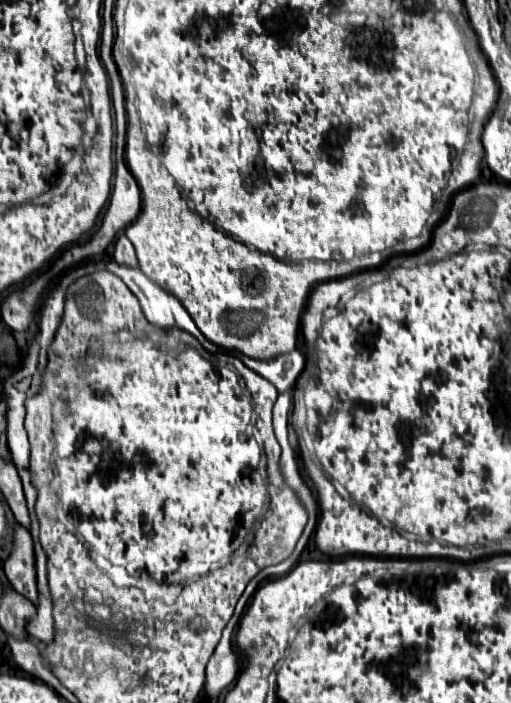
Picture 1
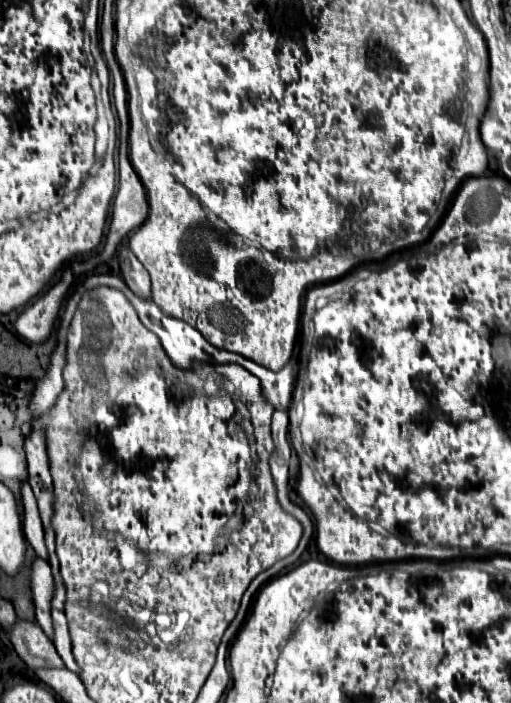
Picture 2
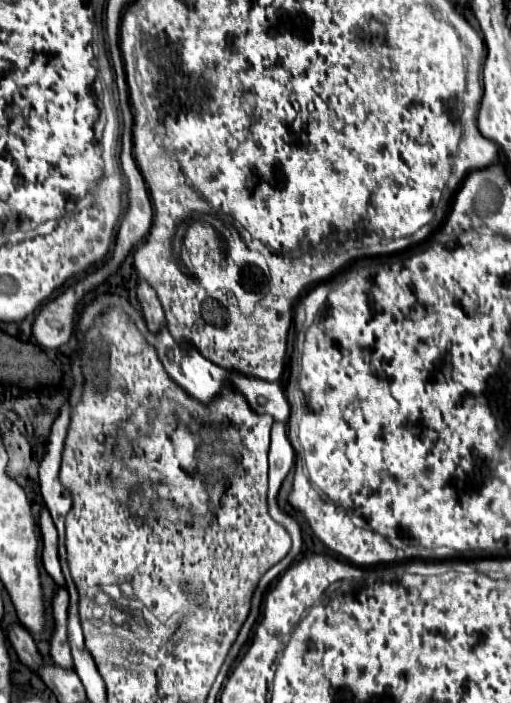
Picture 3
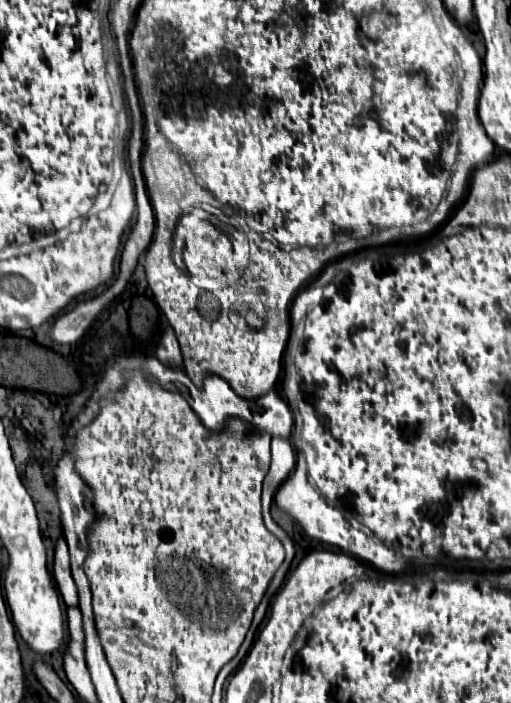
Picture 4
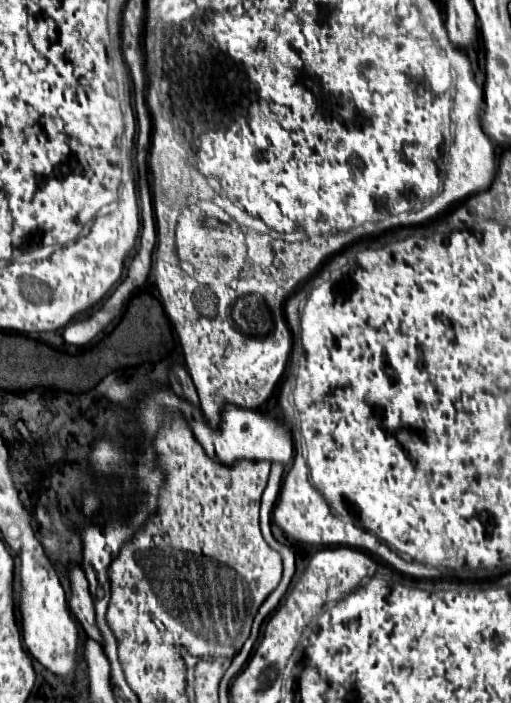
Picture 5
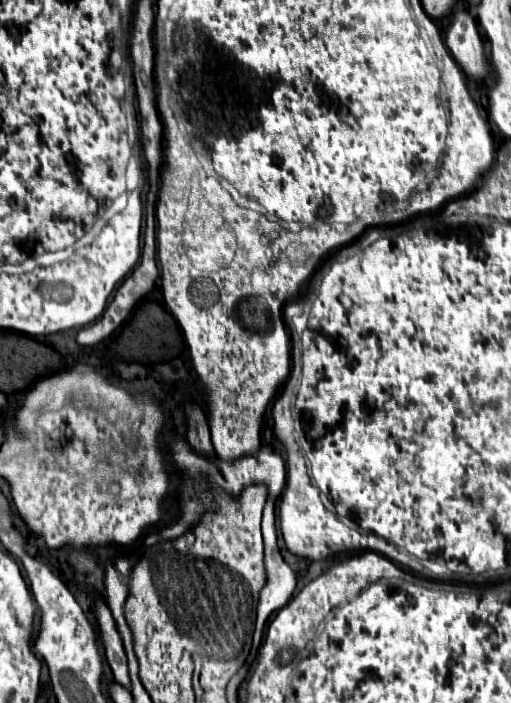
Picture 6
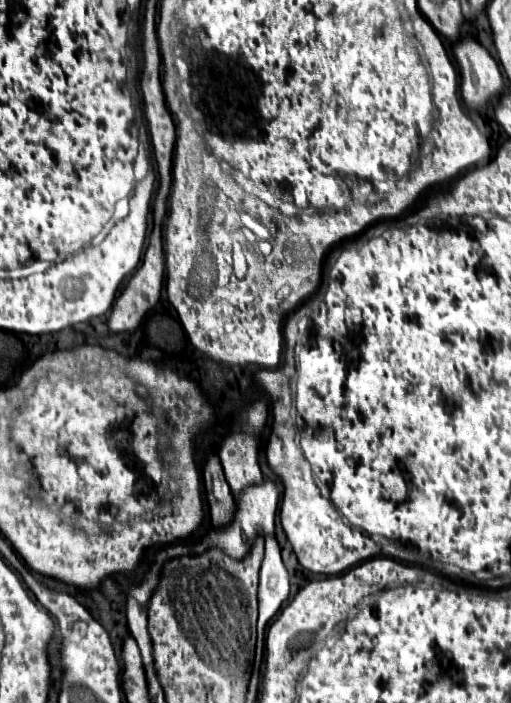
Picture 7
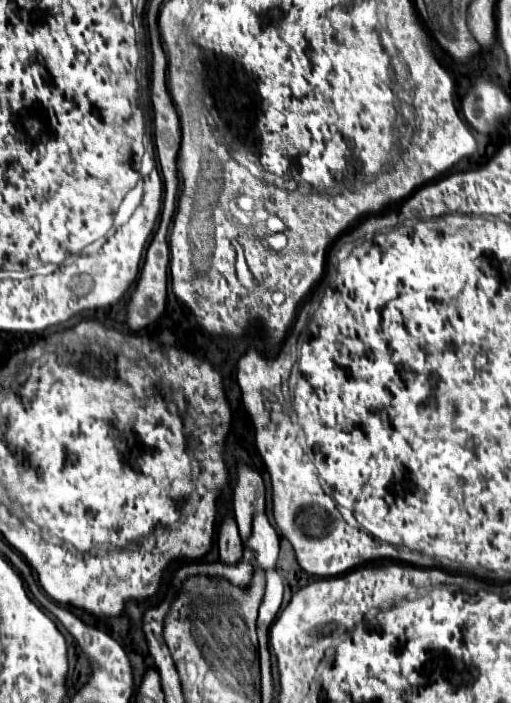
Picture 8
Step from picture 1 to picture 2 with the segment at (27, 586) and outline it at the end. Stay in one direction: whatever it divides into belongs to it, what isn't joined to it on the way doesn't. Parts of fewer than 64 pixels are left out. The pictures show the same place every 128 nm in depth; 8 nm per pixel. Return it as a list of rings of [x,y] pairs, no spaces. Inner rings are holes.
[[[34,558],[30,566],[30,590],[32,590],[32,602],[36,608],[36,620],[46,632],[48,638],[52,638],[52,620],[50,620],[50,600],[54,594],[54,582],[52,572],[46,560]]]

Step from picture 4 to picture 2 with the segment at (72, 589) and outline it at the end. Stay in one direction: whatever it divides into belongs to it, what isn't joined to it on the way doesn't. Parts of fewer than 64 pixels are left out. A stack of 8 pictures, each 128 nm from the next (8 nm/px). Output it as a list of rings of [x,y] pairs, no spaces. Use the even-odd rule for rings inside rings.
[[[20,482],[20,496],[22,496],[22,508],[24,508],[24,536],[30,542],[30,546],[36,550],[40,558],[48,558],[46,546],[44,546],[44,532],[42,532],[42,522],[38,516],[38,506],[36,498],[32,494],[32,488],[28,482]]]

